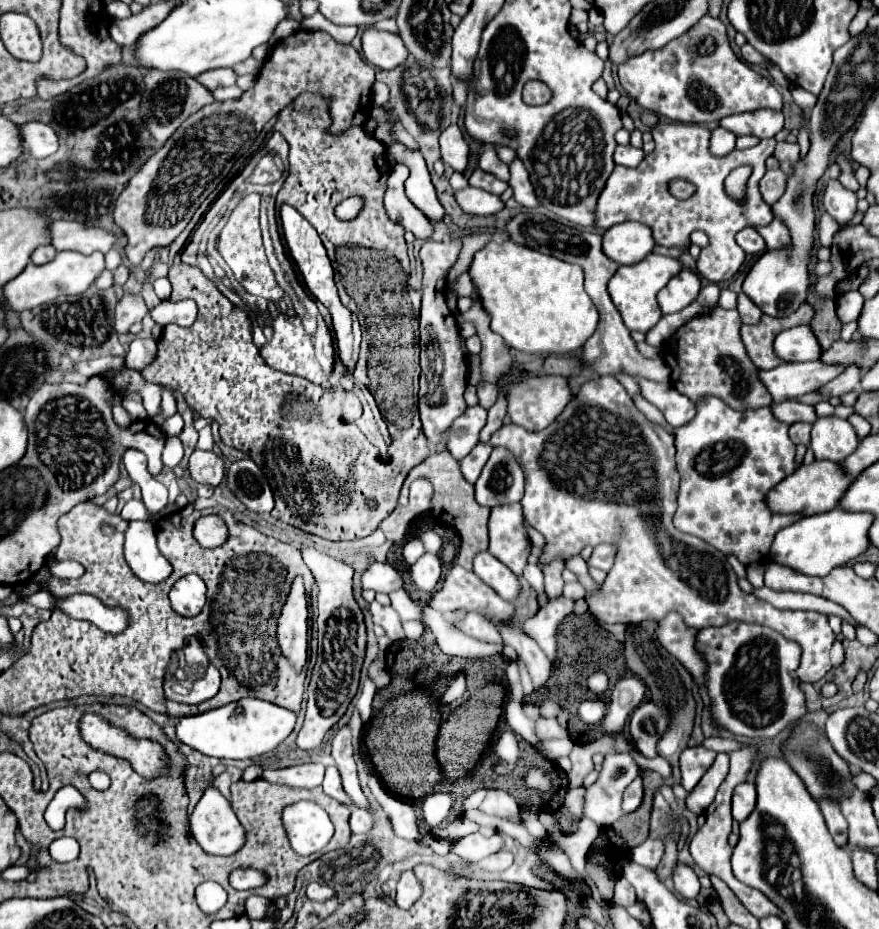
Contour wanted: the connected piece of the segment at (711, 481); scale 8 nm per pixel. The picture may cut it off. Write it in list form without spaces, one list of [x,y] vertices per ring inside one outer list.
[[[705,398],[697,404],[695,418],[675,430],[675,448],[677,470],[681,474],[675,528],[705,540],[707,544],[721,550],[725,556],[735,556],[745,566],[769,560],[769,548],[777,530],[789,526],[789,522],[797,522],[803,518],[801,514],[773,518],[773,512],[765,504],[767,492],[777,486],[779,480],[797,470],[795,444],[787,436],[787,424],[775,420],[769,406],[737,412],[725,402],[719,402],[719,398]]]

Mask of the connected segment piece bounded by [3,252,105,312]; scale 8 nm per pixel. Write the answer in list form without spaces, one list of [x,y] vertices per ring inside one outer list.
[[[59,252],[51,262],[43,264],[43,266],[29,262],[17,278],[7,282],[3,288],[5,290],[5,302],[11,310],[23,312],[27,308],[41,306],[41,304],[45,304],[57,296],[81,294],[83,290],[87,290],[97,280],[97,276],[103,270],[105,270],[105,258],[101,252],[95,252],[91,256],[83,256],[79,252]]]

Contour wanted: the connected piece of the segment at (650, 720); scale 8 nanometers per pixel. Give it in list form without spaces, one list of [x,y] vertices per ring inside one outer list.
[[[643,702],[631,714],[629,734],[643,756],[655,758],[657,756],[655,744],[661,738],[661,734],[667,730],[667,726],[669,726],[667,714],[661,712],[653,702]]]

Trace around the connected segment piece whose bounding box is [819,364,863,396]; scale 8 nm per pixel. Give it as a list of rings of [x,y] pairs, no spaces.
[[[851,364],[837,378],[833,378],[827,386],[823,386],[819,392],[823,396],[843,396],[859,386],[861,376],[863,376],[863,368],[857,364]]]

